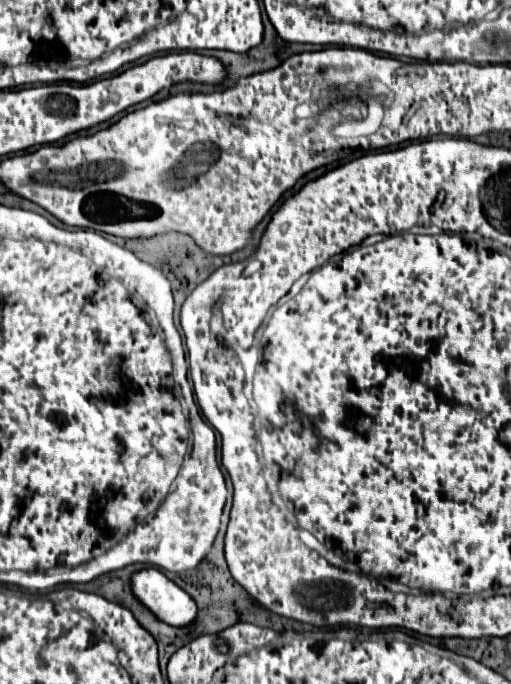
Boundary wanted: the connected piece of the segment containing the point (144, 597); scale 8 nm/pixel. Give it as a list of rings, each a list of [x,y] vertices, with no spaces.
[[[142,569],[132,573],[130,587],[134,597],[144,607],[172,627],[186,627],[196,619],[198,607],[194,599],[158,569]]]

